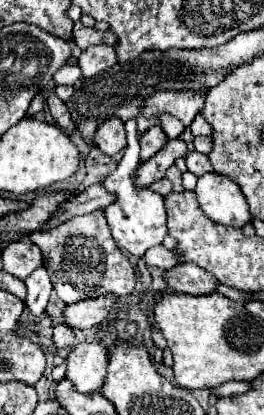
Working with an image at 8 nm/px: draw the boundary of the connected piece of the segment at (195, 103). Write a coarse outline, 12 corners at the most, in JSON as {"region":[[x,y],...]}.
{"region":[[162,89],[140,113],[170,113],[188,127],[204,107],[206,93]]}

